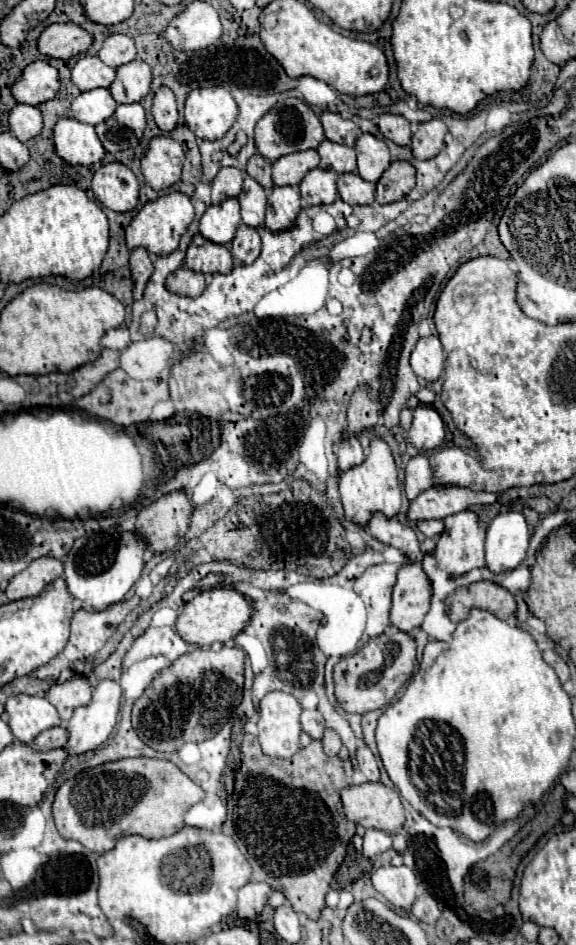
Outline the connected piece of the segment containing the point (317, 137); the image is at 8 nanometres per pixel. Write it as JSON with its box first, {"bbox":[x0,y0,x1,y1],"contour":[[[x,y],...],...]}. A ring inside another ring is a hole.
{"bbox":[254,98,324,162],"contour":[[[286,98],[286,112],[284,112],[284,102],[276,102],[276,106],[272,106],[272,110],[268,110],[268,114],[264,114],[264,118],[260,118],[260,122],[256,124],[254,138],[256,138],[258,154],[274,162],[284,154],[318,148],[318,144],[324,138],[324,130],[320,118],[304,100]]]}

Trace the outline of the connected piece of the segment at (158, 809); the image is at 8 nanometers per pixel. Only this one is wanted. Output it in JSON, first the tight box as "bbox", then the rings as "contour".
{"bbox":[52,758,202,854],"contour":[[[124,758],[88,768],[74,778],[68,778],[56,792],[52,816],[64,838],[78,840],[90,852],[104,854],[112,850],[122,836],[140,834],[144,838],[164,838],[176,834],[184,826],[182,814],[202,798],[202,788],[172,762]]]}

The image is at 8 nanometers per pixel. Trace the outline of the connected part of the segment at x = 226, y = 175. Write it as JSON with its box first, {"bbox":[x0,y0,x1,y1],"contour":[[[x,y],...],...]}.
{"bbox":[210,166,244,204],"contour":[[[224,166],[224,170],[218,170],[216,178],[210,182],[212,188],[212,204],[220,204],[226,198],[234,198],[242,190],[244,172],[232,166]]]}

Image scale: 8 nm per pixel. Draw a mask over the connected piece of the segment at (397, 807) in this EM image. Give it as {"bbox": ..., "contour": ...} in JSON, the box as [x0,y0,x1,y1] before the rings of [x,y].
{"bbox":[340,782,404,832],"contour":[[[382,782],[346,786],[340,792],[346,816],[364,828],[394,832],[404,824],[404,808],[394,788]]]}

